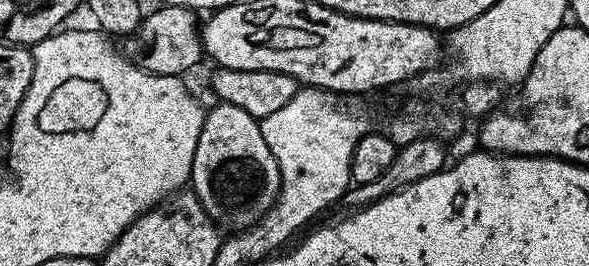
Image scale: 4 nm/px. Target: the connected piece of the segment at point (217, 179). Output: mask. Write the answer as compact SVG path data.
M216 103L204 114L202 135L198 135L198 147L194 147L191 192L196 194L198 203L210 214L217 226L228 231L243 231L256 224L266 215L273 200L280 194L280 168L260 130L260 121L246 115L242 107Z

